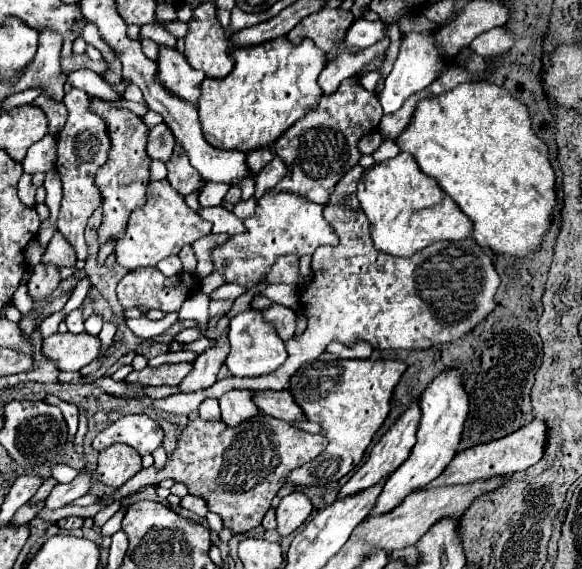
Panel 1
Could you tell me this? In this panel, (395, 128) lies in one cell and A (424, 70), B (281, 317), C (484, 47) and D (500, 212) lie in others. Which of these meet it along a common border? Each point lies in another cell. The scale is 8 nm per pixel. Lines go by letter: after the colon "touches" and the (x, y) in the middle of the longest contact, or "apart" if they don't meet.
A: touches (405, 101)
B: apart
C: apart
D: touches (411, 115)

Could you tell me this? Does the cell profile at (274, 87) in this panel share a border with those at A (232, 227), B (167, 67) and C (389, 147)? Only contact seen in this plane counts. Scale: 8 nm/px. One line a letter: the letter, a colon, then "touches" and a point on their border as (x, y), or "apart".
A: apart
B: touches (200, 91)
C: apart

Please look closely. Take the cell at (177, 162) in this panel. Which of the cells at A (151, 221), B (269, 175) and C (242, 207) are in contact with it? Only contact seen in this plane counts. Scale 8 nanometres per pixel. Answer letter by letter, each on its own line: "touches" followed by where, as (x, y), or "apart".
A: touches (173, 188)
B: apart
C: apart

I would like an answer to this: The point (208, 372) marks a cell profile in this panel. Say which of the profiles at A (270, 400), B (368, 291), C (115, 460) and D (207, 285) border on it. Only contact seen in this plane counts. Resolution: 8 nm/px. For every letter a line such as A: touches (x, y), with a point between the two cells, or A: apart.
A: apart
B: touches (198, 389)
C: apart
D: apart

